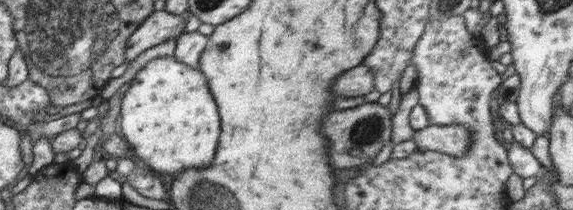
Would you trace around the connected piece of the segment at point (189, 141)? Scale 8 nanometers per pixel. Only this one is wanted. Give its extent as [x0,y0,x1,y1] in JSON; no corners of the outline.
[121,56,218,175]

